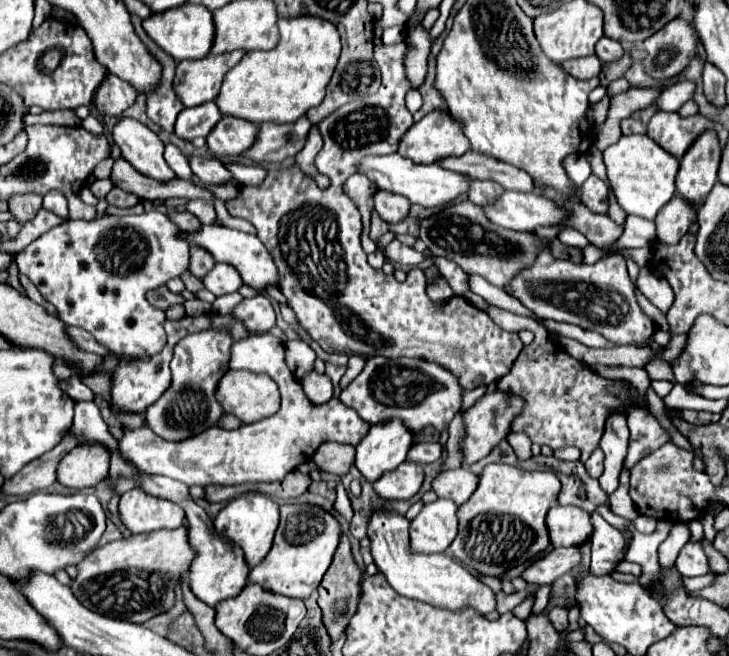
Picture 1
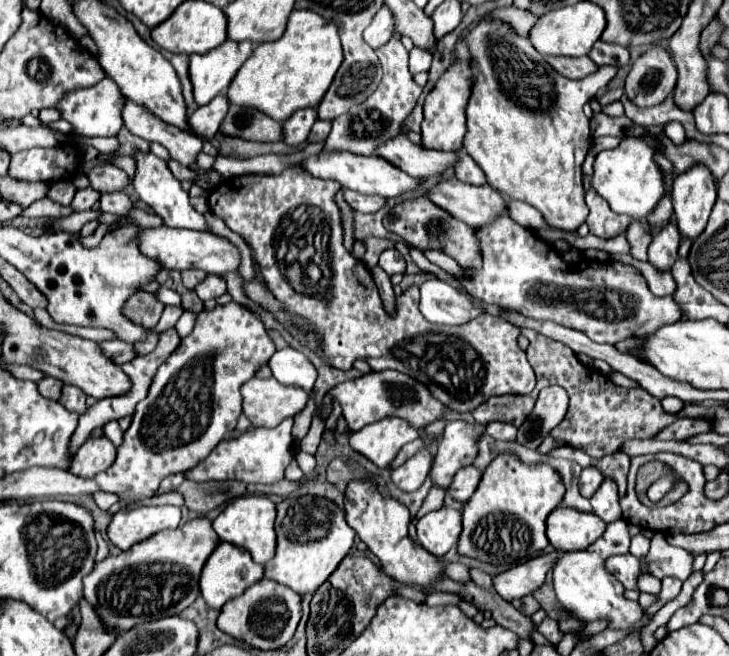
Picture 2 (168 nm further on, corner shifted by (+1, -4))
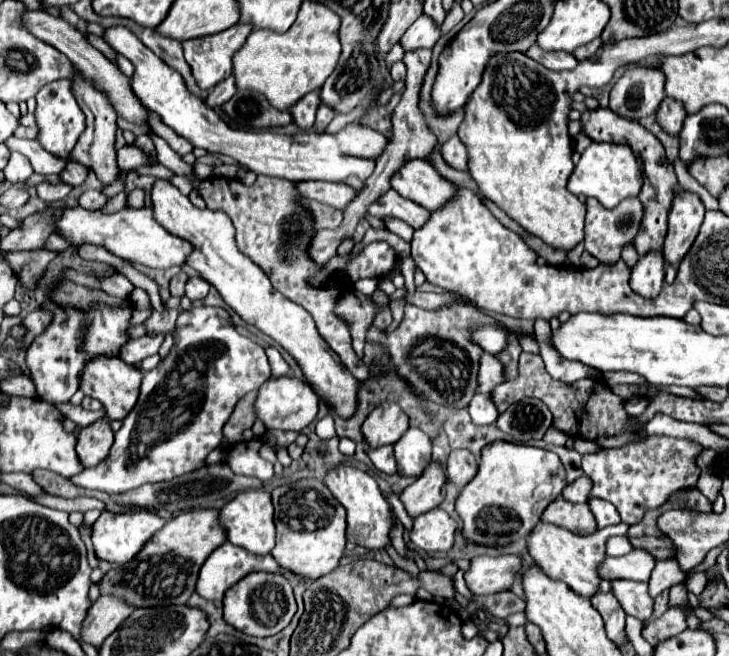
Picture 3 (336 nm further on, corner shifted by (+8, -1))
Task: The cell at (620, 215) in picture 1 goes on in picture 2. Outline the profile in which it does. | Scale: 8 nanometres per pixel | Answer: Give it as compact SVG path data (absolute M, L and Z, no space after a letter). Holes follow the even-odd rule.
M631 221L631 227L627 229L627 241L629 241L629 255L637 261L647 261L647 247L651 243L651 233L643 229L641 223Z

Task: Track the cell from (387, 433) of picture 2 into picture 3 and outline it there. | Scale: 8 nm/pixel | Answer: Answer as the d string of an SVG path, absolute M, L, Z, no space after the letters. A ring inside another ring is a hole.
M382 402L362 424L362 436L368 448L394 444L408 430L408 416L394 402Z

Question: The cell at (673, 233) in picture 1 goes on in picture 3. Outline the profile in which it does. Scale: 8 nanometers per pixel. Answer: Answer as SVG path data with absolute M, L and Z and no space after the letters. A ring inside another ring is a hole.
M662 250L648 252L648 256L640 256L630 276L630 286L634 288L634 292L646 298L656 298L664 282L664 266L666 264Z

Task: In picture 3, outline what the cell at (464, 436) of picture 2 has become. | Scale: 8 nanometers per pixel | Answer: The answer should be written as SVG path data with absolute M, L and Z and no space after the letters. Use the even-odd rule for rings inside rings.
M432 460L428 464L428 468L422 472L422 476L416 478L416 482L410 484L400 494L400 500L404 502L404 506L412 518L436 508L444 500L444 484L446 484L444 478L446 478L444 466L436 460Z

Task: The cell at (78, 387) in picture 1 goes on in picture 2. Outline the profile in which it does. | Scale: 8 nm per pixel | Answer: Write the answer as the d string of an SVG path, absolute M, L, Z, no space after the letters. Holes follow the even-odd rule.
M43 377L39 383L37 383L37 389L41 395L49 397L49 399L59 399L59 391L63 387L63 381L57 381L53 377Z

